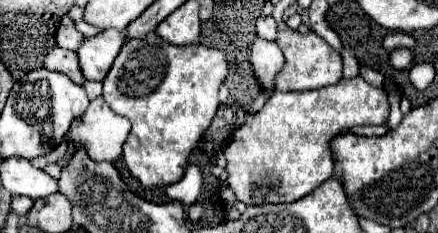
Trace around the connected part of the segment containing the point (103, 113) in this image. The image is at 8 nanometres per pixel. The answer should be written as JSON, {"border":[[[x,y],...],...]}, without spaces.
{"border":[[[96,97],[94,101],[90,101],[88,109],[80,115],[80,121],[70,125],[64,139],[72,141],[76,149],[84,149],[92,161],[114,163],[116,159],[122,157],[122,145],[124,145],[124,141],[126,141],[126,137],[130,133],[128,125],[130,125],[130,121],[126,117],[114,113],[110,109],[110,105],[102,97]]]}

